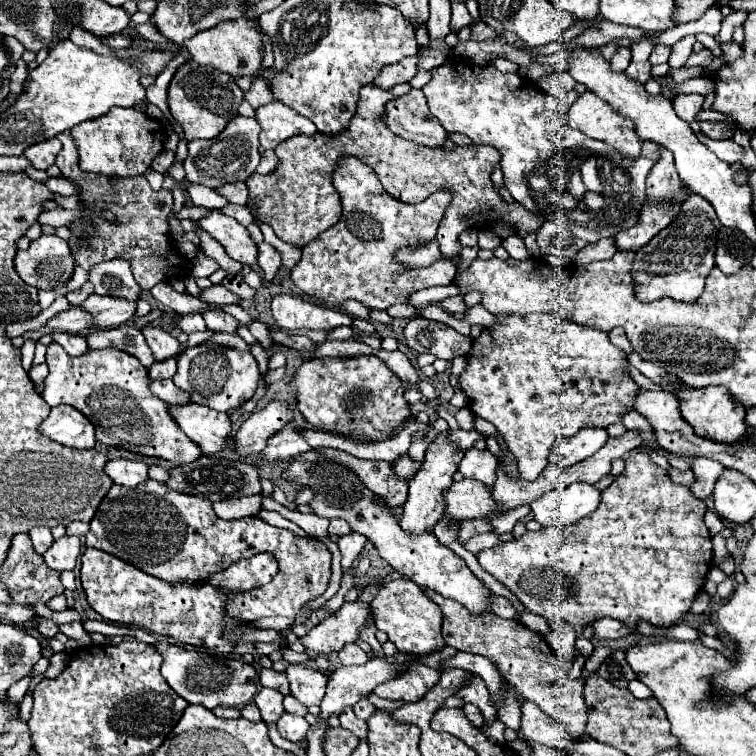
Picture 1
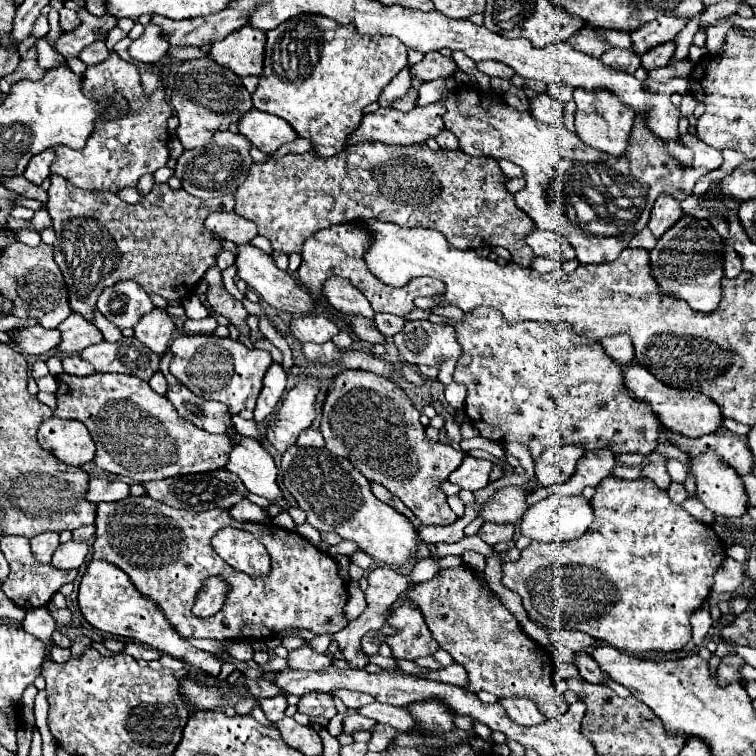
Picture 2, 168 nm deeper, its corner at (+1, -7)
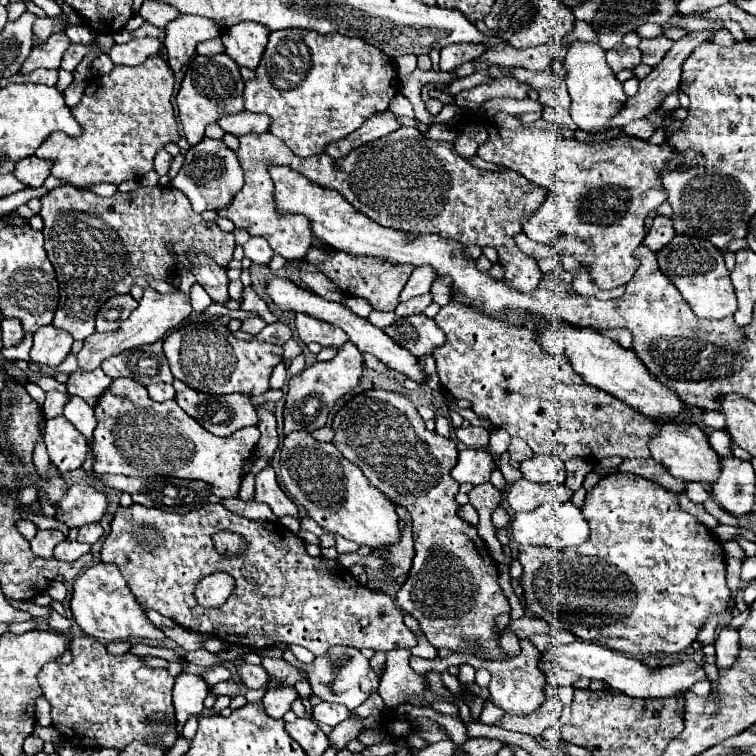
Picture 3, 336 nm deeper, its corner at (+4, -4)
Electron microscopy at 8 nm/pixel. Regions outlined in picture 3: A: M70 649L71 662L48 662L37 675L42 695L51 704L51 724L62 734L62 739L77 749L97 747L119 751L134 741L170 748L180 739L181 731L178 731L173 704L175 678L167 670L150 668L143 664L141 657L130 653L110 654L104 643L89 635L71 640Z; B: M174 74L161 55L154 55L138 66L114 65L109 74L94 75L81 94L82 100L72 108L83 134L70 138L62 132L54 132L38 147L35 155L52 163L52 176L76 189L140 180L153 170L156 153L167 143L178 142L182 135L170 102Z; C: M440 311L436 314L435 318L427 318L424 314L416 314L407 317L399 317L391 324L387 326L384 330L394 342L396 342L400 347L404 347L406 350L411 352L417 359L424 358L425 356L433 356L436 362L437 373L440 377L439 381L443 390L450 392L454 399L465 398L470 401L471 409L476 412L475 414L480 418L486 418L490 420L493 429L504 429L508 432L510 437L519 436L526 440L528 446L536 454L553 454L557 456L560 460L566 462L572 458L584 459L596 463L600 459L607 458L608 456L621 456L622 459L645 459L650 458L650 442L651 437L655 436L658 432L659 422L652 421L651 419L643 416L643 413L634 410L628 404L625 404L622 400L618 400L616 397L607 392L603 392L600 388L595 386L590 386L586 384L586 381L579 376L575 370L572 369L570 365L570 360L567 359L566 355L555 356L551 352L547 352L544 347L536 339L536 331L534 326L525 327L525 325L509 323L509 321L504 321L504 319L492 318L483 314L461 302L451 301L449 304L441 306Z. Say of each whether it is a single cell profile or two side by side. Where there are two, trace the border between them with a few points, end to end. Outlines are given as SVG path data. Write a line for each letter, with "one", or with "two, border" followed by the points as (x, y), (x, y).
A: one
B: one
C: two, border (433, 318), (445, 336), (443, 344), (433, 352), (433, 355)

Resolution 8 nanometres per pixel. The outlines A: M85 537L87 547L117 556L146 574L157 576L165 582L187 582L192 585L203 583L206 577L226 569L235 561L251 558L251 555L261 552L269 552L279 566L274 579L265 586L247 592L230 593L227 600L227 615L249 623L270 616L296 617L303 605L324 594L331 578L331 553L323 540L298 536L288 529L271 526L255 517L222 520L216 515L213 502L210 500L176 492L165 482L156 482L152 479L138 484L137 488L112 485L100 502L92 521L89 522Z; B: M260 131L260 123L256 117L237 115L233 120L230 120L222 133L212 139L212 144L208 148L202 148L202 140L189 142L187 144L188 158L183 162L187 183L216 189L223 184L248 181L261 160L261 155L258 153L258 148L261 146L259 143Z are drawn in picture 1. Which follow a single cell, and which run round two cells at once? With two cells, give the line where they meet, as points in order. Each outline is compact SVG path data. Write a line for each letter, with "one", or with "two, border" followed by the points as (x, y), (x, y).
A: one
B: one

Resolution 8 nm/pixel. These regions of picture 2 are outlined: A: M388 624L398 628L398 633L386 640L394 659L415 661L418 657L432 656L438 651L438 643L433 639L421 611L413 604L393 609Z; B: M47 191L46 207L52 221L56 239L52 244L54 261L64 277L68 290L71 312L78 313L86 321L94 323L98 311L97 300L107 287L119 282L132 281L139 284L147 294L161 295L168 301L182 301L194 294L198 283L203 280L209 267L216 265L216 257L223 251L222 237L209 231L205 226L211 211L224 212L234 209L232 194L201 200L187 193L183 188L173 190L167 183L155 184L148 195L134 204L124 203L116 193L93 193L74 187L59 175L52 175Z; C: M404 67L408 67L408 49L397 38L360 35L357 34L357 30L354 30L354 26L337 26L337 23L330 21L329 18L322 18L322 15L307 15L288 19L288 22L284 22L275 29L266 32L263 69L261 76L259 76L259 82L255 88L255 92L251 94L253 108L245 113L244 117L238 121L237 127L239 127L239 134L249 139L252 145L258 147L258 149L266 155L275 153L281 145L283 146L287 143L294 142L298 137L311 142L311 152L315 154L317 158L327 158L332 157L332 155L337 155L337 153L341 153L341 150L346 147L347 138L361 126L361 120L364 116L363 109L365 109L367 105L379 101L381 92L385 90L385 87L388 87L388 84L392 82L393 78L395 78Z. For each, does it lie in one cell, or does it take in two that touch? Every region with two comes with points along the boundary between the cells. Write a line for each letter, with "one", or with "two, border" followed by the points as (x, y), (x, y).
A: one
B: one
C: two, border (253, 108), (280, 116), (298, 136)

